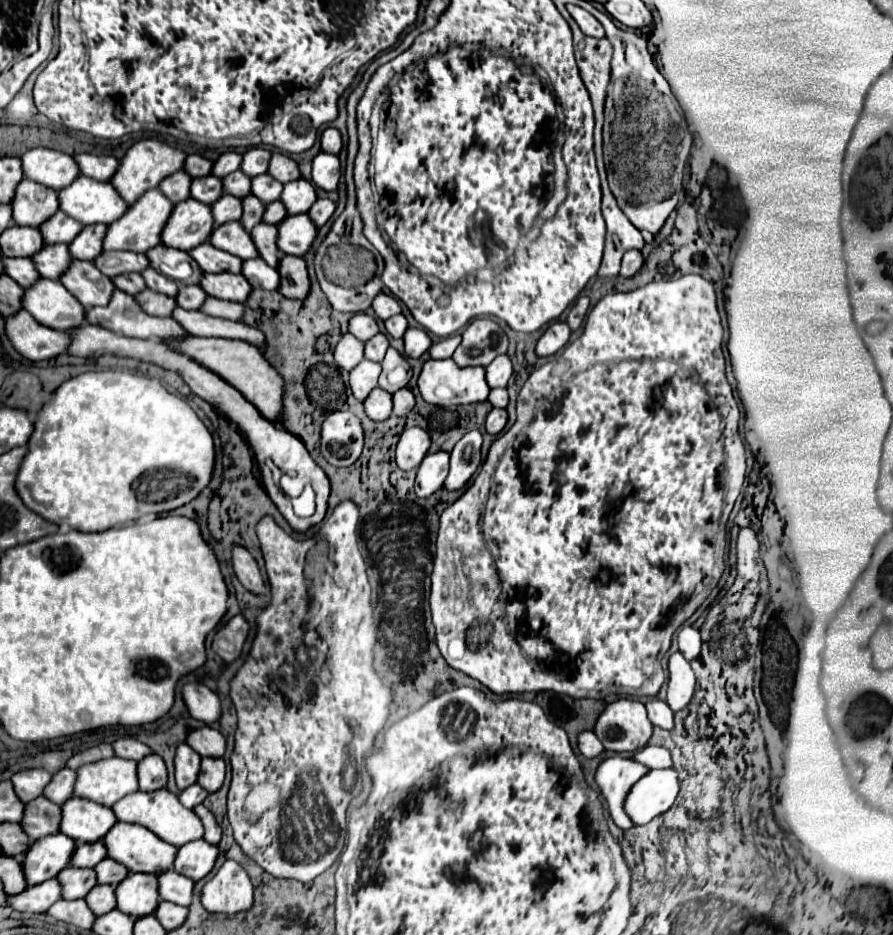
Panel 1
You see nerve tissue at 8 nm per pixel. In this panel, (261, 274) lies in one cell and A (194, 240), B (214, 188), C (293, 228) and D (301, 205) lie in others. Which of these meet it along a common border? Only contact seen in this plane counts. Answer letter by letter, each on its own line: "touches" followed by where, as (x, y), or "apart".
A: apart
B: apart
C: apart
D: apart

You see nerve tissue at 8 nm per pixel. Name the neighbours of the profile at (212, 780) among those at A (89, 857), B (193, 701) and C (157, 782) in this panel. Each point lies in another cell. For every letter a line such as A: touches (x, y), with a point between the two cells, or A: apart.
A: apart
B: apart
C: apart

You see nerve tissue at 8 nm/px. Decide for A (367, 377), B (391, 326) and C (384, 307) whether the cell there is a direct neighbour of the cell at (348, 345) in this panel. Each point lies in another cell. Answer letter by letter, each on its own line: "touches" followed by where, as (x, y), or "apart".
A: touches (356, 364)
B: apart
C: apart

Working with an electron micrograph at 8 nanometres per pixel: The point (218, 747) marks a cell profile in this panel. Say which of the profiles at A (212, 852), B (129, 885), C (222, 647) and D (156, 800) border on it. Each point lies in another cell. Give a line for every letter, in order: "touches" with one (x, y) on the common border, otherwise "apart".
A: apart
B: apart
C: apart
D: apart

